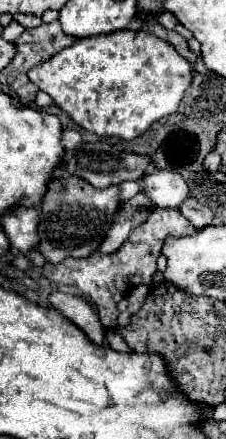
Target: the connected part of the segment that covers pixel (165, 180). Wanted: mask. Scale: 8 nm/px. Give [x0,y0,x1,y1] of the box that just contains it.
[139,171,189,209]

